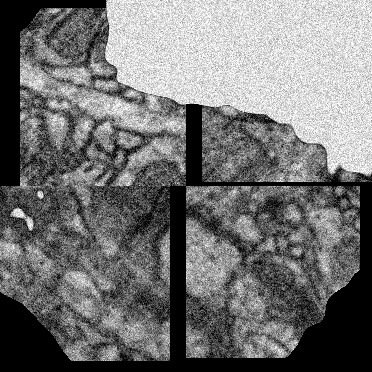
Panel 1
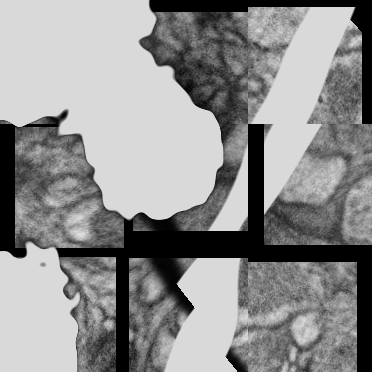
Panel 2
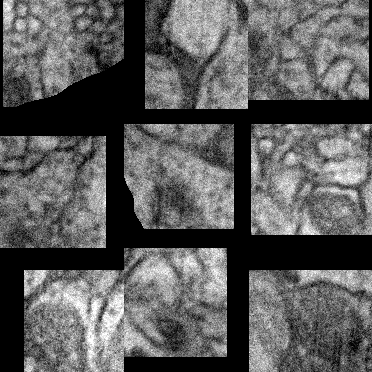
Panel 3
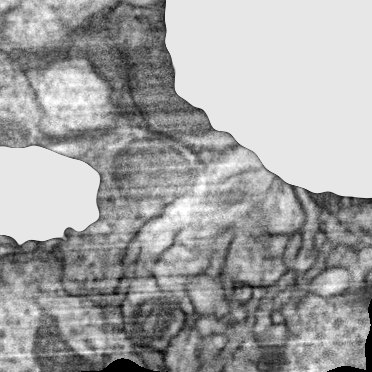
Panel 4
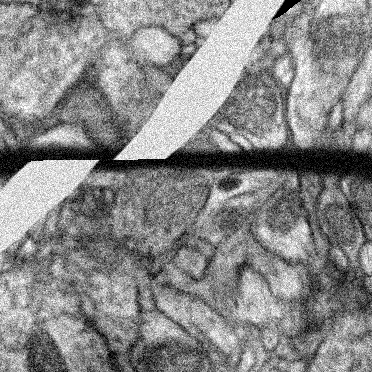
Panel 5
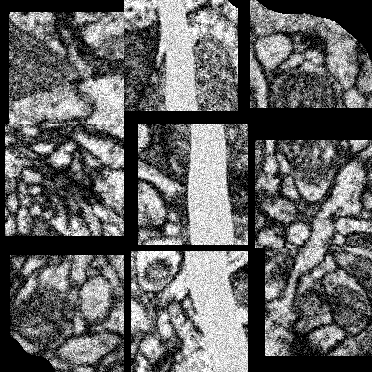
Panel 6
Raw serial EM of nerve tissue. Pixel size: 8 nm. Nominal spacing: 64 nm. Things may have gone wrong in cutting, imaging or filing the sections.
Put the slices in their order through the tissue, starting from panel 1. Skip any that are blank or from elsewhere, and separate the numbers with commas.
1, 4, 3, 5, 2, 6

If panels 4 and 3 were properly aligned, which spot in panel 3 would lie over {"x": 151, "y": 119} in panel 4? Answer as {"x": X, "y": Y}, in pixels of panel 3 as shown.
{"x": 284, "y": 348}

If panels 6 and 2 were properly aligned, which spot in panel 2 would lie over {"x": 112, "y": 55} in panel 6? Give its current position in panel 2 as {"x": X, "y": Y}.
{"x": 356, "y": 187}

